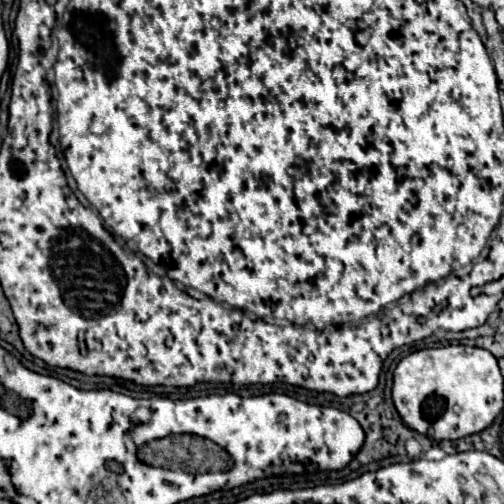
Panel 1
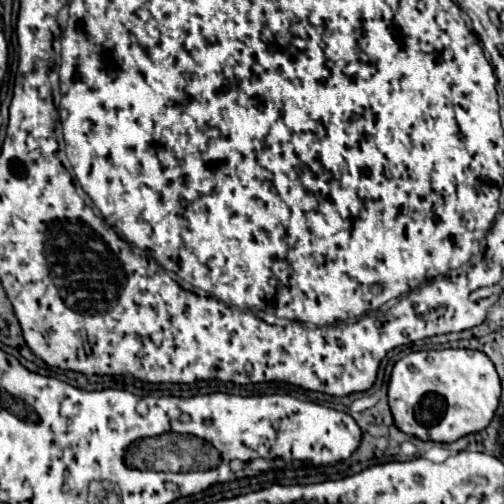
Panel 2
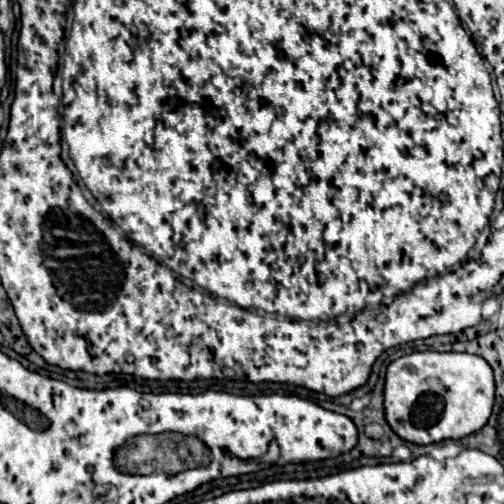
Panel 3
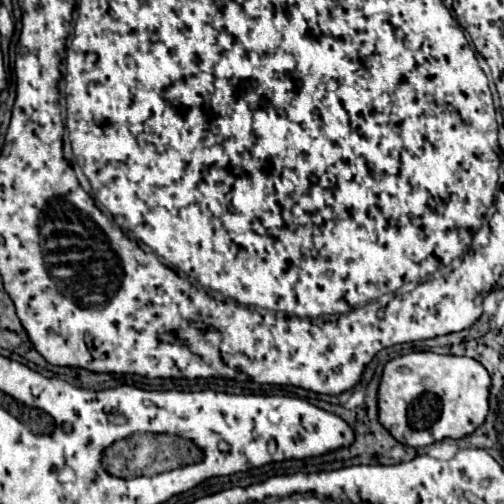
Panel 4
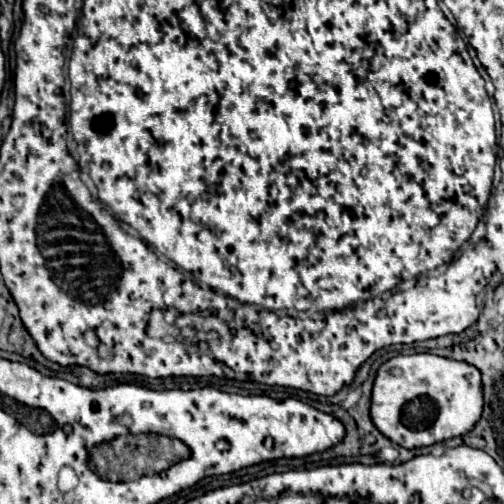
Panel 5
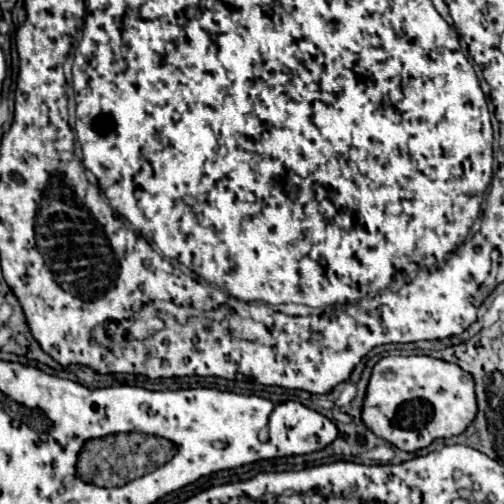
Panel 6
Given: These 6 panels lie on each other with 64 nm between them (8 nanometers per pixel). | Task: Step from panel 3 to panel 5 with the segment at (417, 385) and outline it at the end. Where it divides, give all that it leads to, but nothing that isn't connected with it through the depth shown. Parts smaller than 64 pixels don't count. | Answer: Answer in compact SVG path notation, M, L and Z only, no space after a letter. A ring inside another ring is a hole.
M434 354L394 356L378 370L372 390L372 422L402 448L422 448L468 434L484 410L482 374L468 362Z

